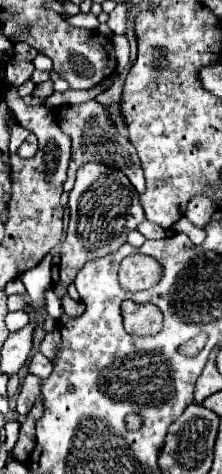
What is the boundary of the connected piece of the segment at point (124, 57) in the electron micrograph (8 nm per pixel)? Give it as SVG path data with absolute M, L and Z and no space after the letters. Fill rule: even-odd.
M114 34L112 36L114 48L116 48L116 58L118 58L118 72L122 72L128 64L128 56L130 56L130 44L128 38L124 34Z

